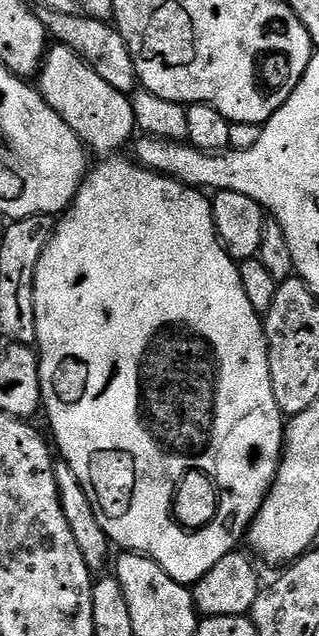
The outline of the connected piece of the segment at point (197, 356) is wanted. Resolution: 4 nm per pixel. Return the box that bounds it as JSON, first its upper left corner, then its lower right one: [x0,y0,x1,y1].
[35,156,285,586]

